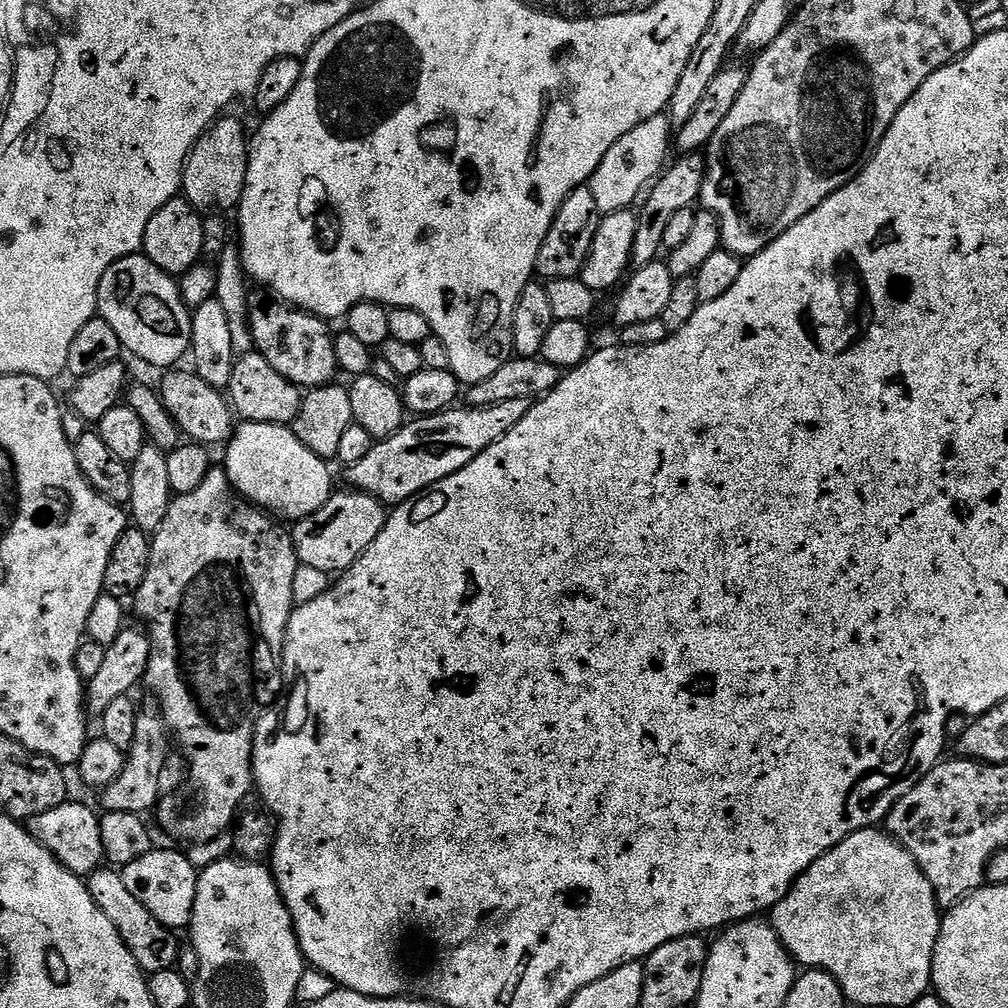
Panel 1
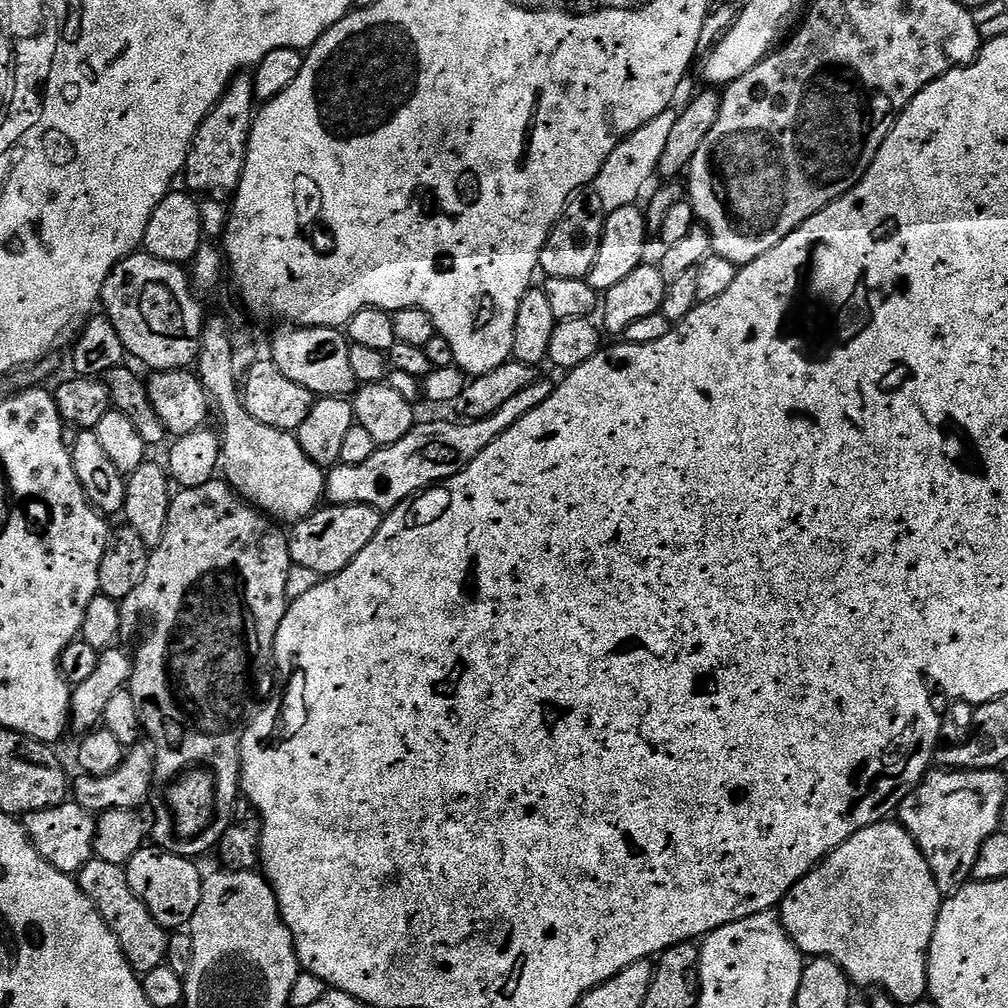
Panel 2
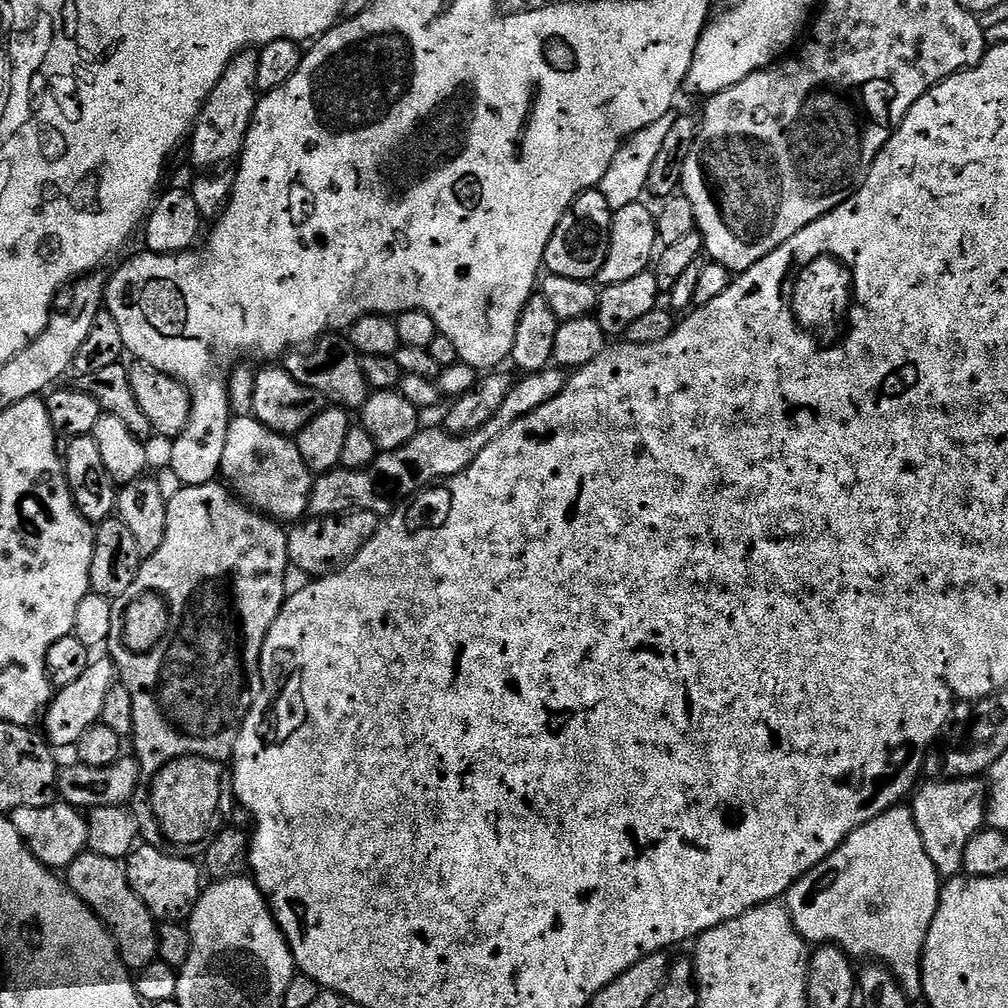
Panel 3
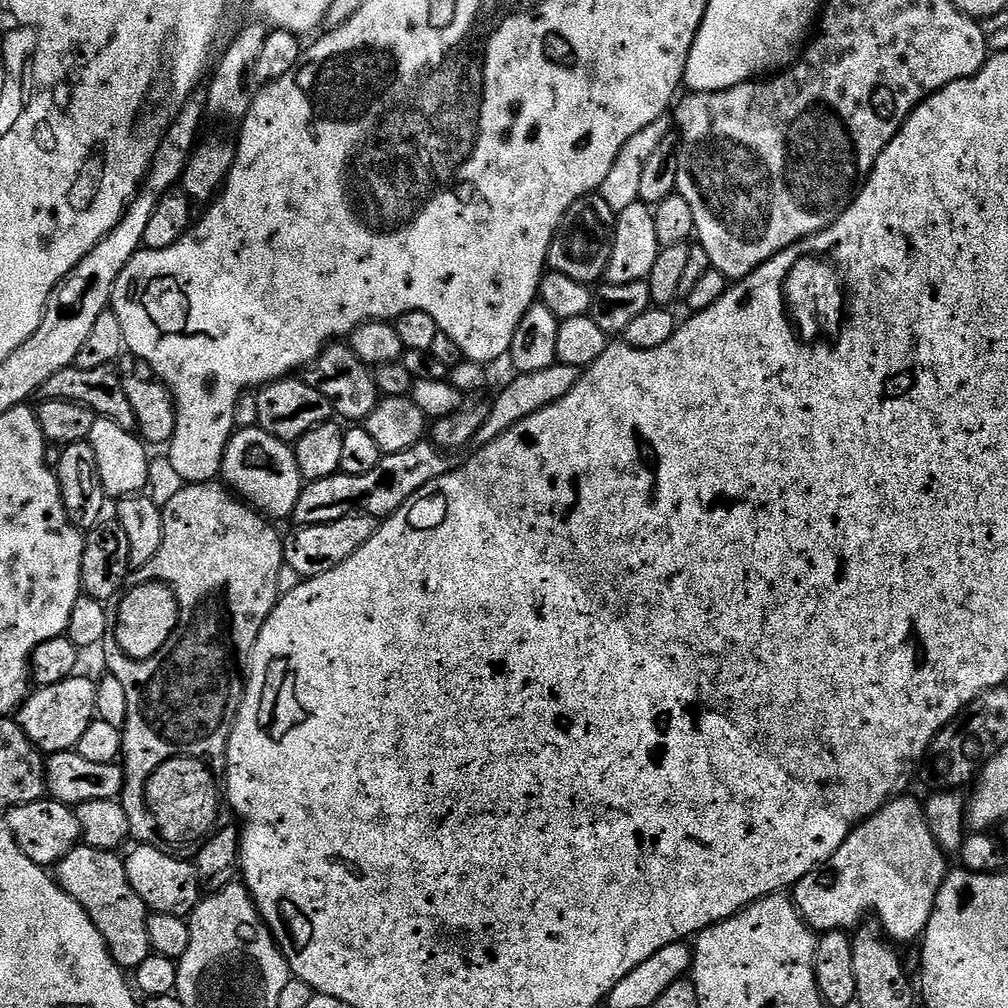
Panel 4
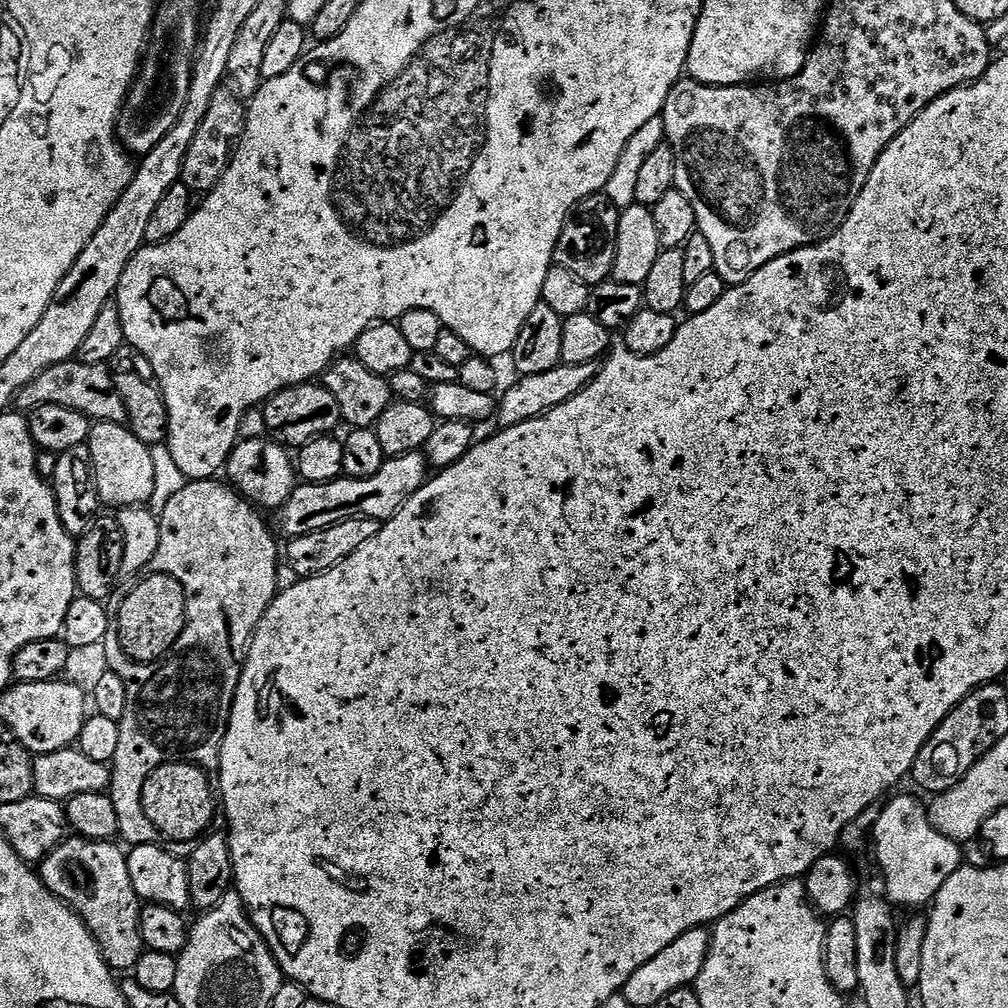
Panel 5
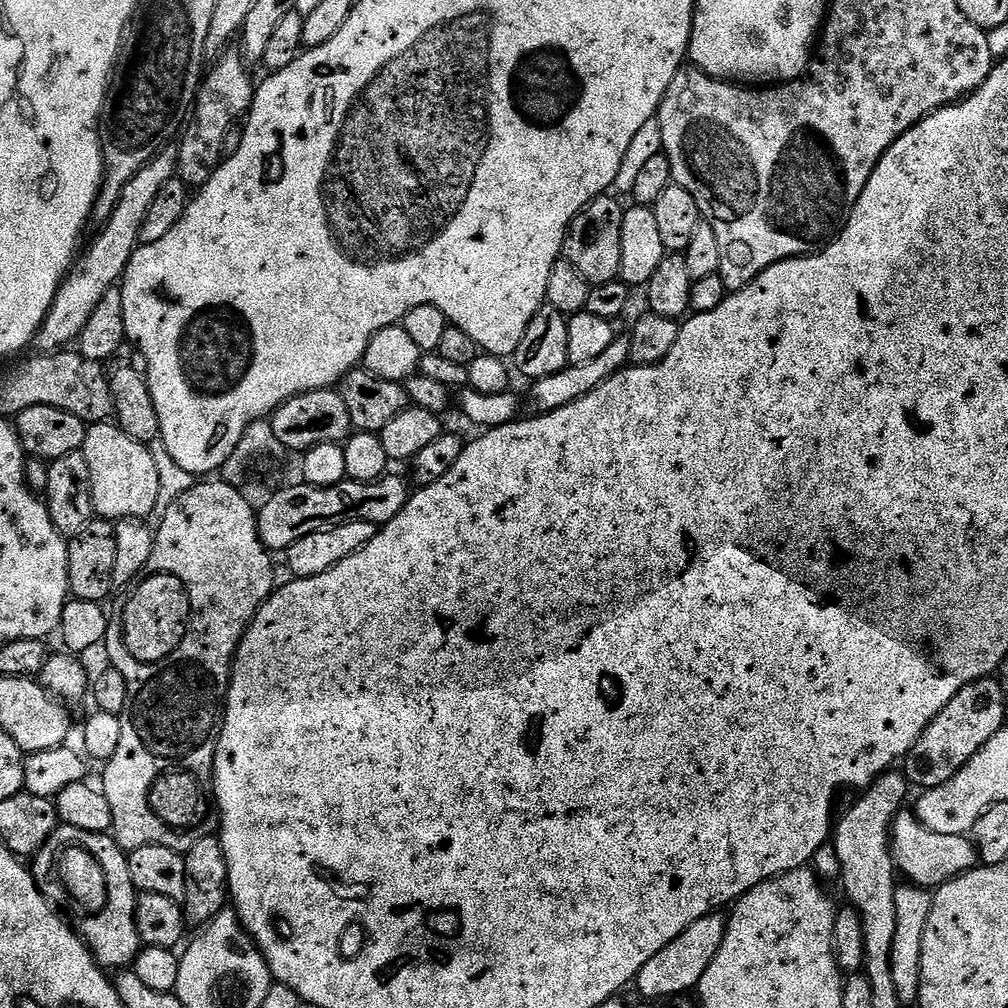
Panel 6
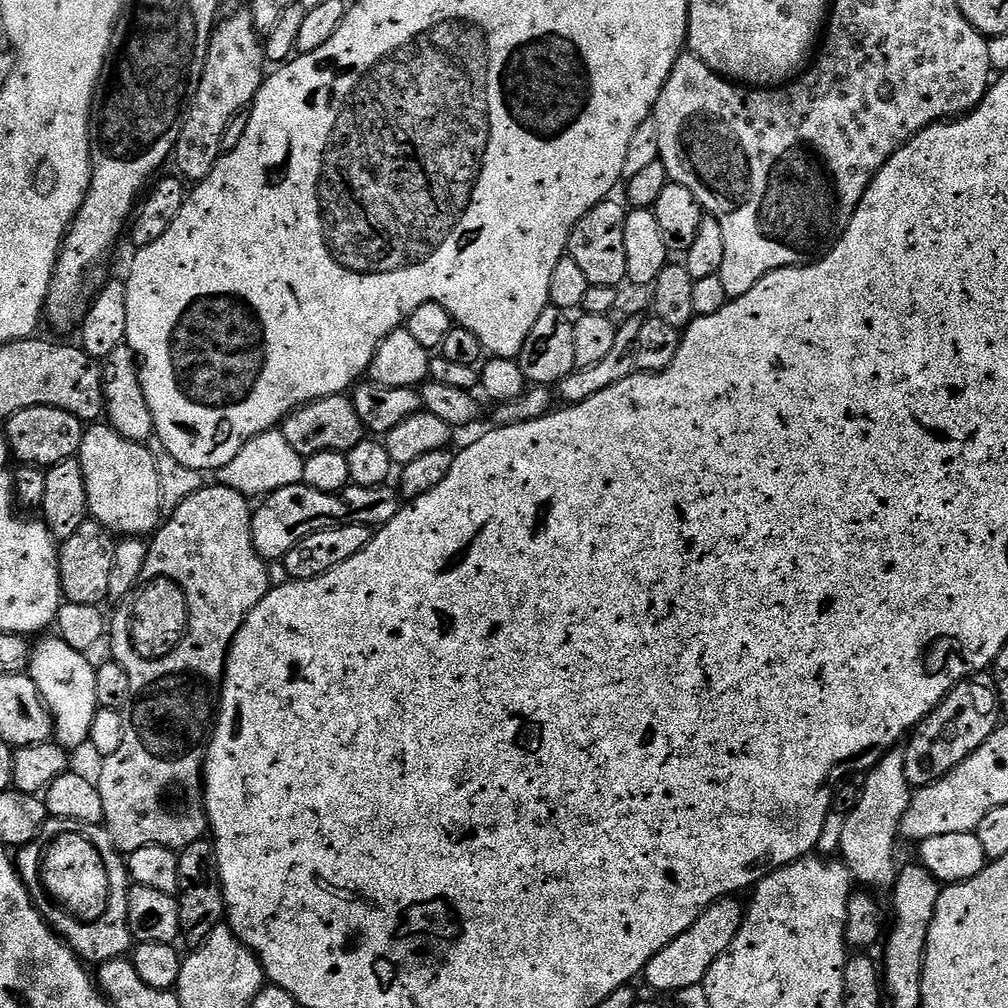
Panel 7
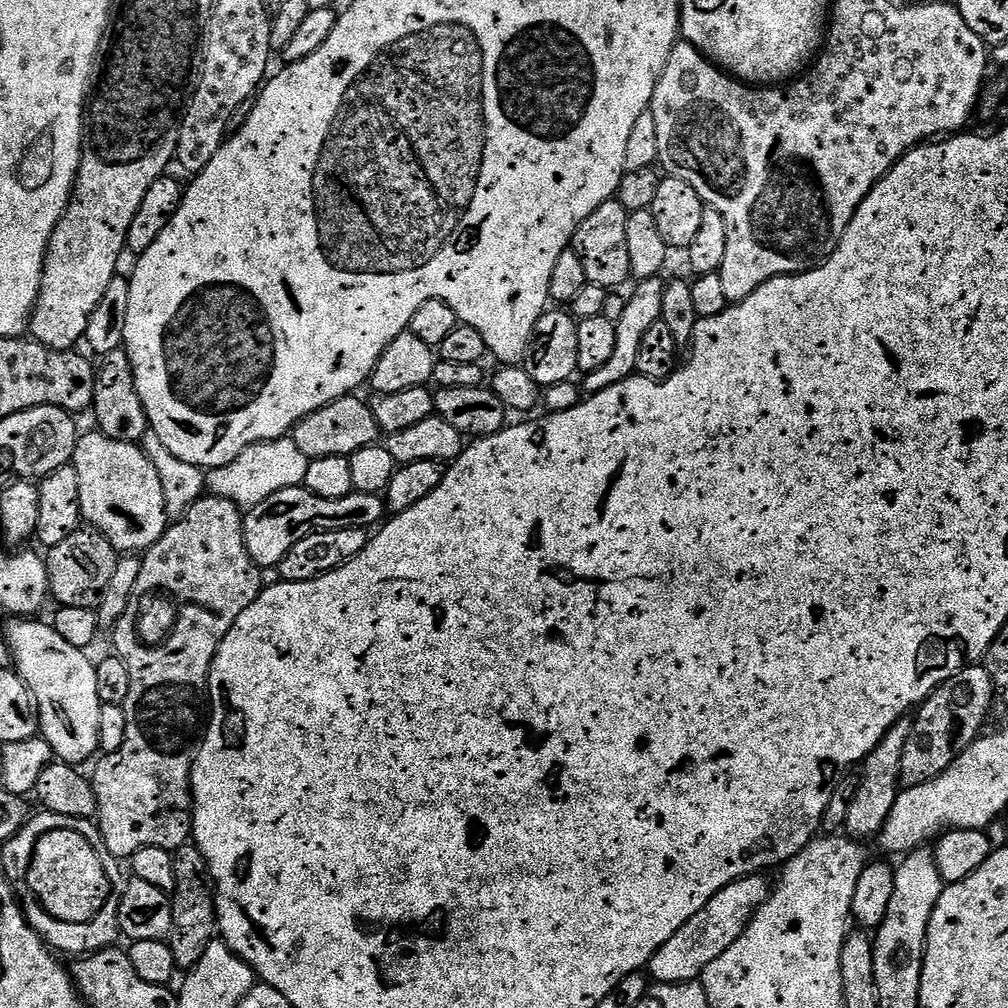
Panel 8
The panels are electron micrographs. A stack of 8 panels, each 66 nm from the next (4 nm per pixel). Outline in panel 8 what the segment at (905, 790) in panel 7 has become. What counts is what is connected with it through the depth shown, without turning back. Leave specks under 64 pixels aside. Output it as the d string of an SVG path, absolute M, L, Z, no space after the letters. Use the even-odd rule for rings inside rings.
M903 716L874 746L874 750L869 754L862 765L864 777L860 780L860 789L856 792L856 797L848 804L848 817L844 824L847 835L852 838L864 838L860 836L879 837L884 831L884 823L890 818L890 812L894 810L896 799L900 796L902 785L900 782L900 771L902 770L902 750L906 750L906 742L910 742L910 730L912 729L913 717Z

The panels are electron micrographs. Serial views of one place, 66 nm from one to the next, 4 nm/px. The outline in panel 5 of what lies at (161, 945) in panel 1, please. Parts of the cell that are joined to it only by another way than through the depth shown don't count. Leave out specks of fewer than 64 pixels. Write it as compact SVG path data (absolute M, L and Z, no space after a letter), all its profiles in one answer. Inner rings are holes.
M65 838L47 858L40 861L38 875L44 885L58 899L63 900L92 931L108 967L117 974L123 974L131 973L135 969L138 958L142 958L146 947L142 930L139 928L142 901L138 894L134 894L134 886L130 886L130 870L125 849L115 848L116 846L115 843L103 840ZM82 864L88 868L84 868L84 872L90 874L80 876ZM84 878L94 884L86 886Z

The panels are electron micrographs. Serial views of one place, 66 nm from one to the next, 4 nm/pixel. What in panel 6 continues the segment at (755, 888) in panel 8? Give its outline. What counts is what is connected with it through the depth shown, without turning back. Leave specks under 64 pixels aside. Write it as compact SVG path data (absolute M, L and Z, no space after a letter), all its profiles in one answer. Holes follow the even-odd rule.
M713 914L698 918L698 922L682 930L682 934L678 934L678 938L674 938L674 942L666 946L666 950L658 950L658 954L654 954L654 958L650 958L646 966L642 966L642 970L636 975L634 988L646 999L657 1002L691 993L691 988L692 991L699 989L702 974L706 974L706 966L714 962L714 954L718 954L727 929L728 921L723 915Z

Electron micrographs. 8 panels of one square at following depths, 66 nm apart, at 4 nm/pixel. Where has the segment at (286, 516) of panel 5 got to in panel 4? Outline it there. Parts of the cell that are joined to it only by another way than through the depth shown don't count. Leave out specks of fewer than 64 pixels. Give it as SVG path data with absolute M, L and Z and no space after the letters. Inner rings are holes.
M421 442L410 446L410 450L402 450L393 456L384 456L378 462L378 466L370 470L370 474L361 476L337 474L330 478L305 483L297 505L294 506L291 519L297 520L295 523L305 528L357 514L387 518L400 509L413 494L422 490L422 486L452 471L453 461L450 462L447 458L449 459L435 444Z

